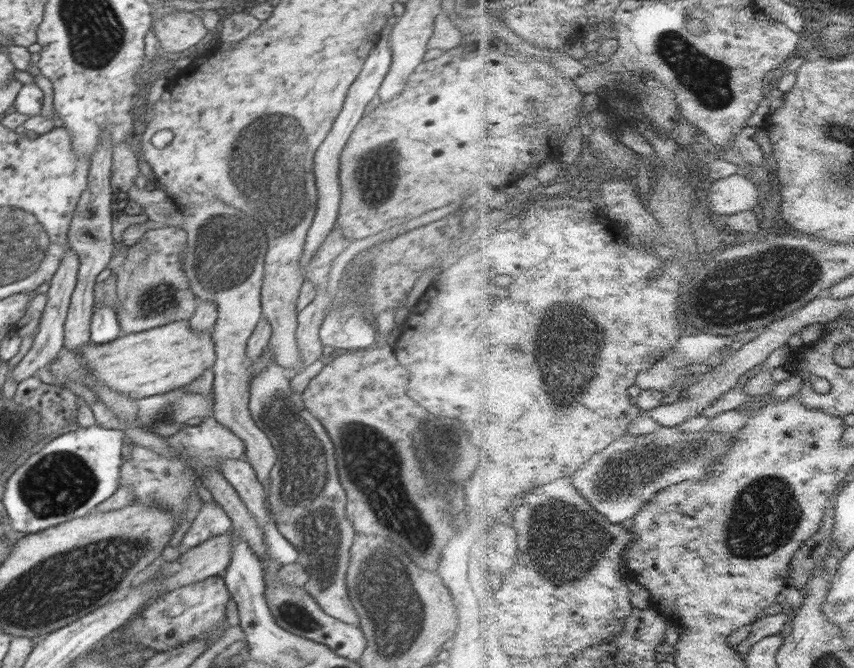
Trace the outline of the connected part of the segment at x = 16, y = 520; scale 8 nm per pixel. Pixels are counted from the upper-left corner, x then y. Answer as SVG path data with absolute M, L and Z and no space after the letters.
M92 425L90 427L78 427L54 437L36 454L32 454L24 464L14 470L8 477L4 488L4 508L10 517L12 532L20 535L28 535L44 531L58 524L84 517L94 511L96 507L114 494L121 480L121 468L124 464L120 452L123 433L114 429Z

